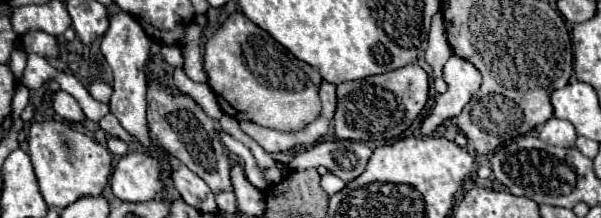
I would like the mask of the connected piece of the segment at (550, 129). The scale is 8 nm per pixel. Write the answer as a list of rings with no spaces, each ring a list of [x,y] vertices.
[[[548,119],[542,127],[540,127],[540,135],[542,141],[556,145],[556,147],[574,147],[576,141],[576,129],[570,121],[562,121],[562,119]]]

